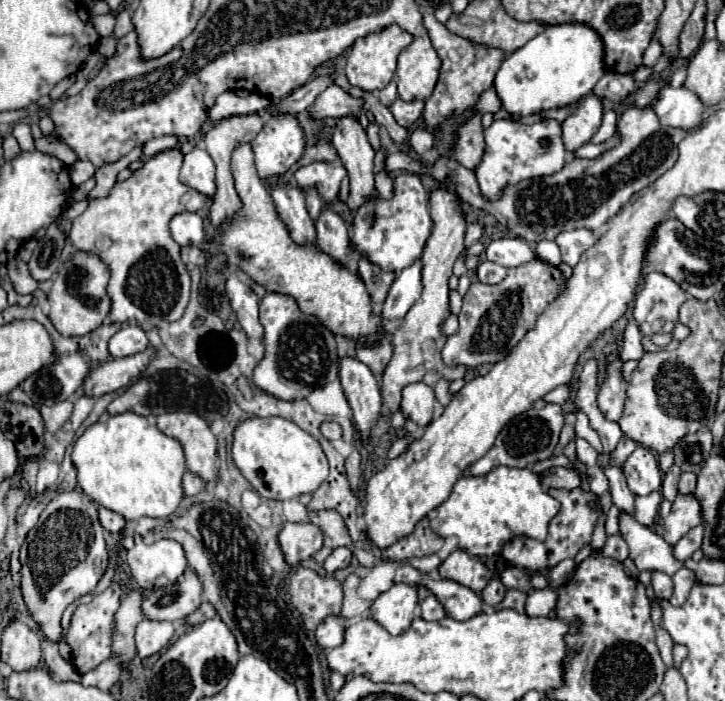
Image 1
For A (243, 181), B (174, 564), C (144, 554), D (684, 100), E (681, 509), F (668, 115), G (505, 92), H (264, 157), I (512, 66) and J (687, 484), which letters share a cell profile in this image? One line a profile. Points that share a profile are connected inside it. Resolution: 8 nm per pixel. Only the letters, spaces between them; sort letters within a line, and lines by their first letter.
A
B C
D F
E
G I
H
J

